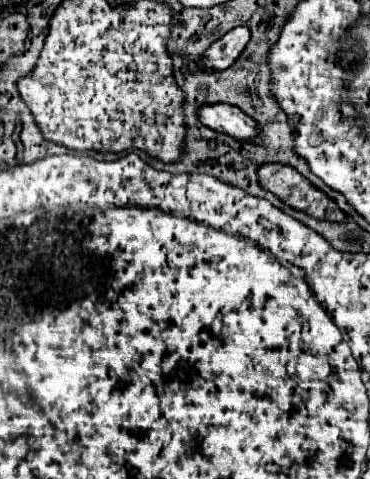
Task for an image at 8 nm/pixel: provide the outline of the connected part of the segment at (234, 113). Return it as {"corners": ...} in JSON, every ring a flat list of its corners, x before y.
{"corners":[[228,103,202,105,198,119,202,125,236,139,254,139,258,135,258,123]]}

